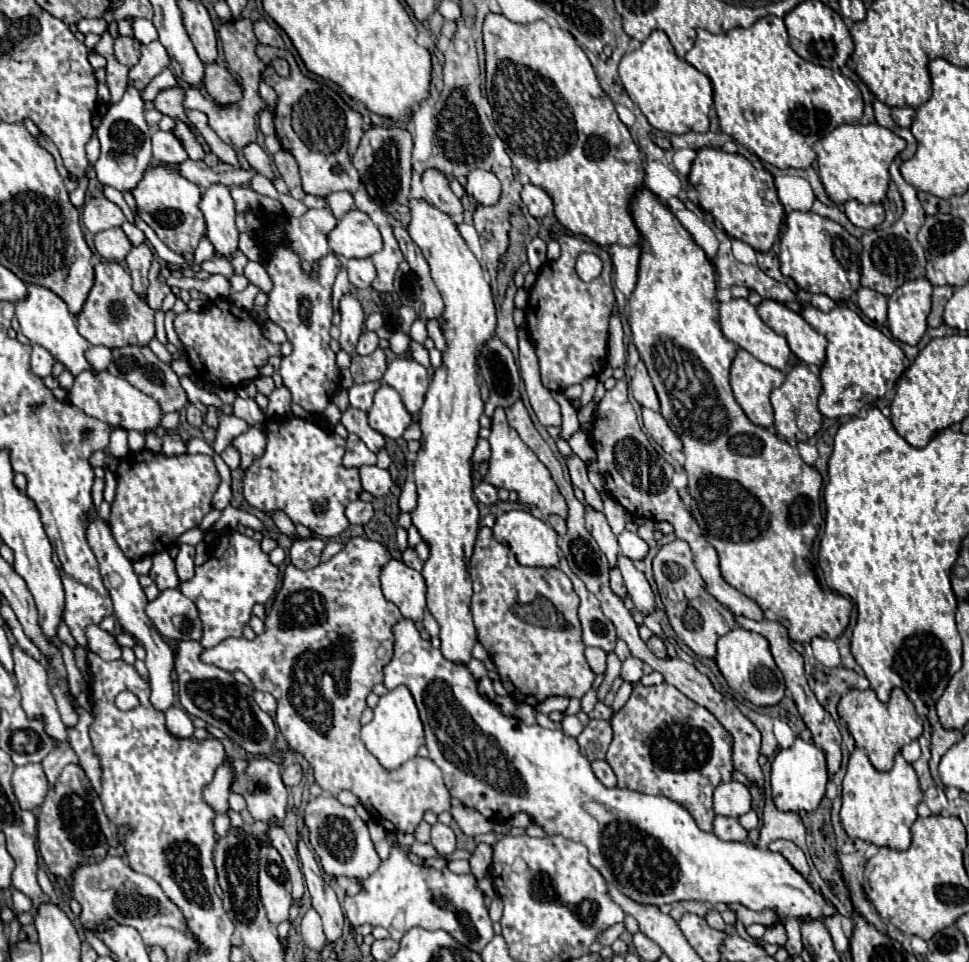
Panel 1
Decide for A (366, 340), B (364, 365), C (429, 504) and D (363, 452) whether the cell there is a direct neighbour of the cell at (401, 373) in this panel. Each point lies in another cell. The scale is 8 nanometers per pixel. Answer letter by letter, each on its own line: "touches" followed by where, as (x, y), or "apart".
A: apart
B: touches (384, 372)
C: touches (424, 396)
D: apart

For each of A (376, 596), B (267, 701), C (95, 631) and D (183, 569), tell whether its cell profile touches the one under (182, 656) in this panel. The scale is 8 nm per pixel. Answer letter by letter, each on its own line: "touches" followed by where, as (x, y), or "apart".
A: touches (213, 664)
B: touches (258, 705)
C: apart
D: apart

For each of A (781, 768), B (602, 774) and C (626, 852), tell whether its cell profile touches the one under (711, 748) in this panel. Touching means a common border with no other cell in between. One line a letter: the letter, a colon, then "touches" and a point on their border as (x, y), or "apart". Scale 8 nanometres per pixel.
A: apart
B: touches (612, 770)
C: touches (670, 800)

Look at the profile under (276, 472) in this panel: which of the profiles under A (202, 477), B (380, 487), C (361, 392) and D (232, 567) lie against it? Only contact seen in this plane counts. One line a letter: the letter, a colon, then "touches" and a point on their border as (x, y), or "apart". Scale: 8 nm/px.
A: apart
B: touches (360, 479)
C: apart
D: apart

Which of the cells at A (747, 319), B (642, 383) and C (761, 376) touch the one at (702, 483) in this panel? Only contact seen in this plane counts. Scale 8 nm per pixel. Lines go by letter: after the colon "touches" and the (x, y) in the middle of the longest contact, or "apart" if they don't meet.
A: touches (722, 331)
B: touches (652, 383)
C: touches (736, 400)

